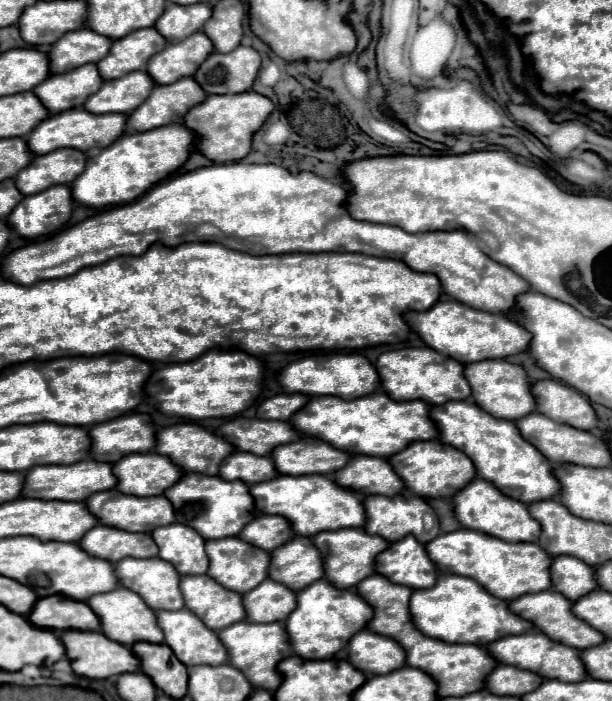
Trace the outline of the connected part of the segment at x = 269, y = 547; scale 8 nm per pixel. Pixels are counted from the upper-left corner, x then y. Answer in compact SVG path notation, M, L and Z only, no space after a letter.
M258 516L244 526L238 538L256 548L272 552L292 538L292 530L288 520L284 520L282 516Z

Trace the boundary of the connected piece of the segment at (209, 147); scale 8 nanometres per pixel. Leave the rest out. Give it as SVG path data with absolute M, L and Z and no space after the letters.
M252 90L242 94L226 94L226 96L206 96L204 102L192 106L184 116L184 126L196 134L194 148L212 162L228 164L238 162L250 152L252 134L264 124L264 120L274 110L274 104Z

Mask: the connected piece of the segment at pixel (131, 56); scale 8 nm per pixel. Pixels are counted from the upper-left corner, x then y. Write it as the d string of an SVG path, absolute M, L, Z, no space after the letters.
M156 28L136 30L120 40L114 40L108 56L104 56L96 66L102 80L114 80L126 76L134 70L144 70L144 64L166 46L166 40L156 32Z

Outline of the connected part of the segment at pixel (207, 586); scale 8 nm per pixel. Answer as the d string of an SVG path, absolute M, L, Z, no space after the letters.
M182 576L180 592L184 596L184 608L196 614L210 630L218 632L228 624L244 620L246 612L242 596L226 590L210 576Z

